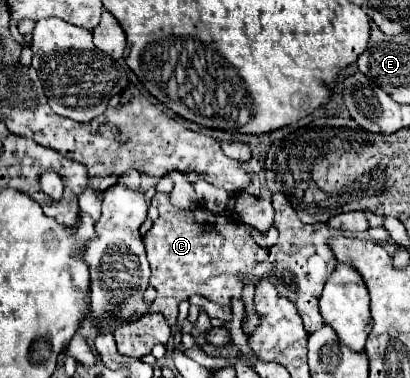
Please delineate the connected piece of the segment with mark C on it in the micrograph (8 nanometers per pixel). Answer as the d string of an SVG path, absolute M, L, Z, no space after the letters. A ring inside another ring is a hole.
M155 193L151 205L159 209L159 217L151 231L143 237L143 243L157 299L151 303L147 313L161 313L169 327L173 327L177 321L177 307L187 299L187 295L201 295L221 307L231 307L233 299L241 299L245 283L251 281L255 285L259 279L269 279L283 297L295 303L307 333L315 333L315 329L325 325L317 301L325 281L337 265L333 251L327 247L331 231L323 223L301 223L281 193L273 193L275 227L279 231L279 241L273 247L259 247L253 235L247 233L247 223L235 221L231 213L215 213L203 207L177 209L173 207L169 193ZM201 219L225 221L207 223Z

